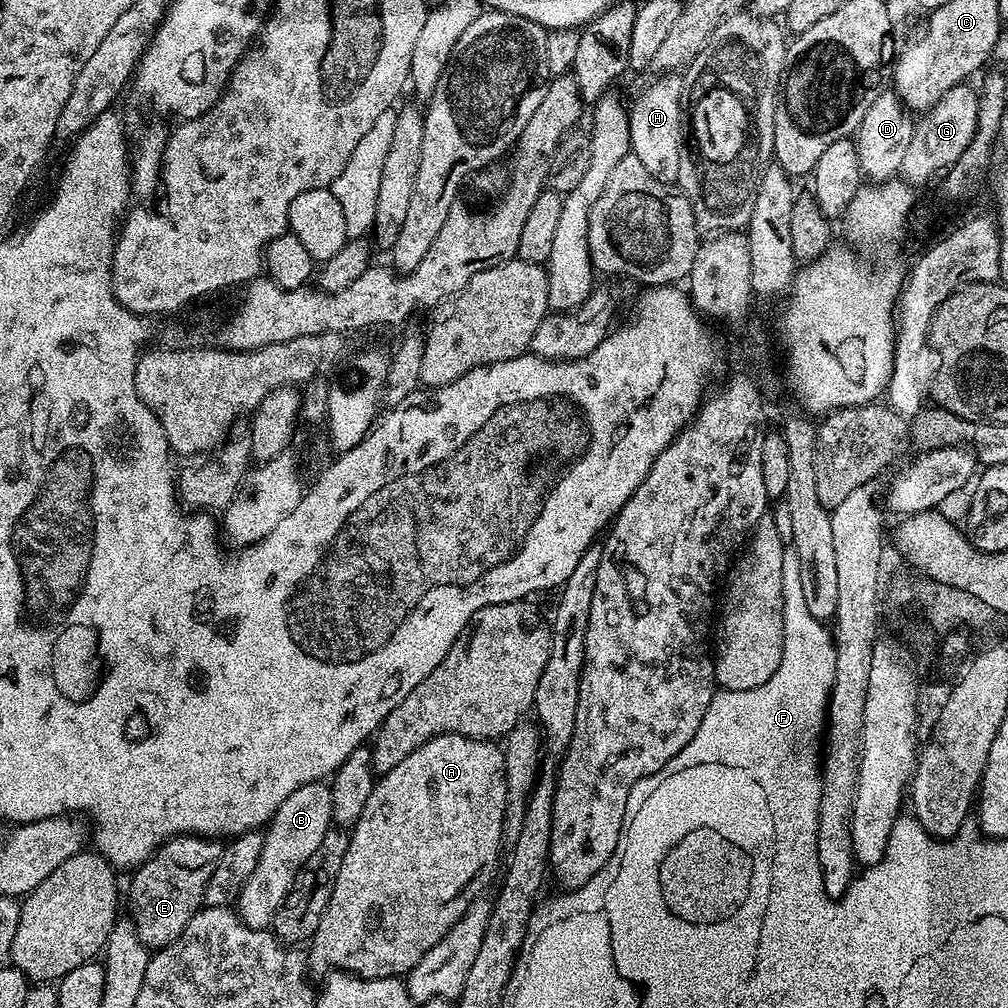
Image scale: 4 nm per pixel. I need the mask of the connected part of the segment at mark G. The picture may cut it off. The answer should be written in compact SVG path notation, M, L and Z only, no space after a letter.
M965 82L946 90L934 106L930 106L915 121L910 138L910 146L906 146L906 158L902 158L899 175L909 182L928 180L936 171L947 169L954 163L962 150L966 150L970 138L974 138L974 130L978 126L978 98L979 91L971 88L971 83Z

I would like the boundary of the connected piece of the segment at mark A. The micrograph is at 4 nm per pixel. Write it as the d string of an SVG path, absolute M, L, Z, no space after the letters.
M443 732L427 740L414 754L402 758L394 770L385 776L379 777L370 790L370 798L366 806L362 806L362 814L358 822L351 829L348 837L348 849L342 858L342 870L338 870L338 878L334 882L334 894L330 894L330 902L326 906L326 914L322 914L322 922L318 922L318 930L312 935L310 947L307 949L308 966L313 973L331 973L333 970L348 972L351 976L361 976L367 980L394 976L403 977L411 968L430 950L430 946L442 939L466 914L472 901L481 895L484 884L492 880L492 875L497 875L498 865L501 863L500 848L504 844L504 815L508 805L508 787L506 786L506 770L504 769L504 754L499 743L491 740L479 740L453 732Z

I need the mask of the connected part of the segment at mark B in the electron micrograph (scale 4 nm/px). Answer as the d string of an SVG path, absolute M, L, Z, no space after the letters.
M324 782L298 786L298 790L294 790L294 794L290 794L290 798L282 802L282 806L278 806L266 825L258 866L254 866L254 874L246 878L246 886L242 886L234 905L241 922L251 928L267 929L271 925L274 914L288 897L288 891L292 888L302 862L306 862L306 858L314 854L314 849L333 824L330 787Z

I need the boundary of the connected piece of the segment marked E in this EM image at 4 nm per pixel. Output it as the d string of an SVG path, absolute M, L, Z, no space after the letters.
M175 836L173 840L167 840L167 842L162 845L145 864L140 865L139 868L135 869L135 871L131 873L132 885L129 886L128 892L126 888L126 904L128 900L128 908L130 911L132 911L132 913L130 913L130 919L132 923L136 925L136 929L138 930L138 938L150 950L159 950L173 944L174 941L177 940L177 938L179 938L182 934L182 930L186 930L186 926L190 922L190 918L194 918L194 914L200 911L202 905L204 904L206 882L210 882L210 874L214 874L214 866L218 866L220 850L221 845L212 838L205 838L202 836Z

